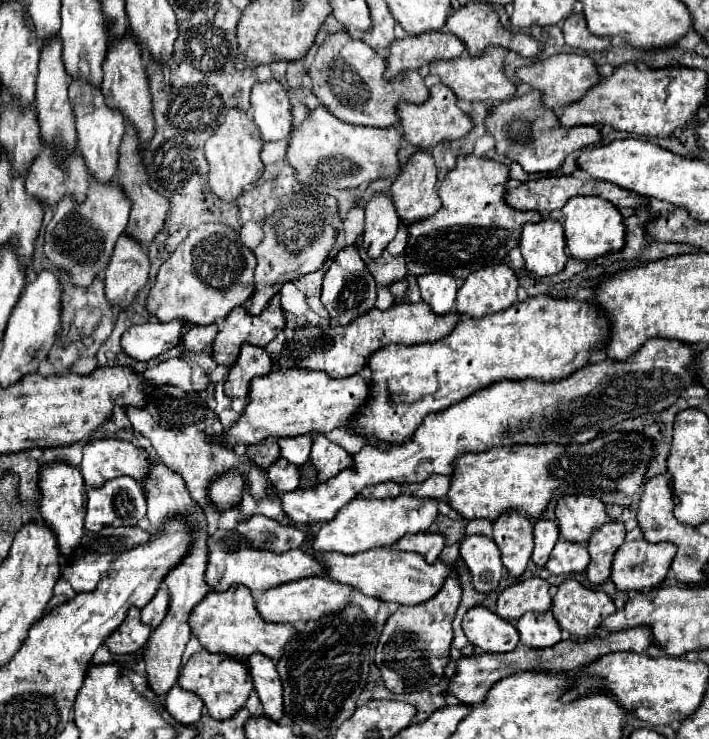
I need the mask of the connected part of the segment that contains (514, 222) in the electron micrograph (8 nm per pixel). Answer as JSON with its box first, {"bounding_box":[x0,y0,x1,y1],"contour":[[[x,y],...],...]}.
{"bounding_box":[406,154,542,272],"contour":[[[474,154],[458,156],[454,170],[440,182],[442,208],[432,218],[416,222],[416,242],[410,242],[406,248],[408,260],[428,264],[436,272],[452,272],[456,268],[474,272],[482,266],[502,262],[520,244],[522,226],[542,220],[542,214],[514,210],[506,202],[508,178],[508,166],[496,160]]]}

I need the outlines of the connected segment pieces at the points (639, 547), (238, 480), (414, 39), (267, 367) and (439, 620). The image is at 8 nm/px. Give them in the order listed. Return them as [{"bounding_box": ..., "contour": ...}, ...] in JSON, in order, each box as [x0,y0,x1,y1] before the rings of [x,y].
[{"bounding_box":[612,542,676,592],"contour":[[[624,542],[614,554],[612,582],[624,592],[658,588],[666,578],[674,554],[676,548],[670,542]]]},{"bounding_box":[210,472,242,510],"contour":[[[230,472],[230,476],[222,476],[222,480],[214,480],[214,488],[210,488],[210,500],[224,510],[238,500],[238,492],[242,492],[242,476],[238,472]]]},{"bounding_box":[386,30,466,78],"contour":[[[446,30],[426,32],[422,36],[406,36],[390,46],[386,78],[396,78],[406,70],[420,70],[434,60],[450,60],[462,56],[466,46]]]},{"bounding_box":[224,344,272,398],"contour":[[[244,344],[236,364],[230,368],[230,374],[224,382],[224,394],[228,398],[246,398],[252,378],[268,374],[272,370],[272,364],[272,356],[264,348]]]},{"bounding_box":[376,576,460,692],"contour":[[[448,576],[436,596],[418,606],[398,606],[384,624],[382,636],[376,646],[376,666],[382,672],[384,684],[390,692],[416,692],[442,682],[444,668],[450,660],[452,620],[460,604],[460,580]]]}]

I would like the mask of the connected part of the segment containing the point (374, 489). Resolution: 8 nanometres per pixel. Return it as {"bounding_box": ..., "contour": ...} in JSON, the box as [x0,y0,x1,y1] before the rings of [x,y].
{"bounding_box":[360,482,401,499],"contour":[[[384,482],[378,486],[367,486],[362,489],[360,496],[367,499],[395,498],[400,494],[401,485],[395,482]]]}

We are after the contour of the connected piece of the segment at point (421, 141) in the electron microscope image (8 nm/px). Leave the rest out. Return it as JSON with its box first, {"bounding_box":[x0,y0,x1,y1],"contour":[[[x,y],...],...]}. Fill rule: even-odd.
{"bounding_box":[398,84,474,150],"contour":[[[436,84],[430,88],[430,98],[428,102],[416,106],[416,104],[408,104],[408,102],[402,102],[398,104],[398,114],[400,114],[400,120],[402,120],[402,130],[404,130],[404,140],[420,150],[428,150],[428,148],[434,148],[442,142],[452,142],[452,140],[460,140],[464,138],[466,134],[472,132],[474,128],[474,122],[472,118],[462,112],[458,108],[458,100],[454,96],[454,92],[446,86],[446,84]]]}

